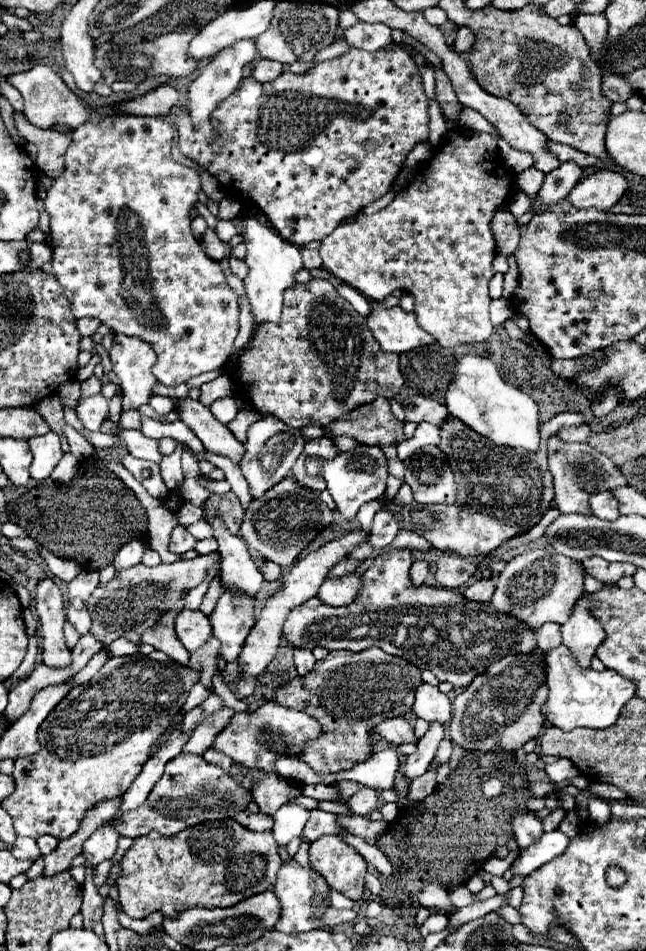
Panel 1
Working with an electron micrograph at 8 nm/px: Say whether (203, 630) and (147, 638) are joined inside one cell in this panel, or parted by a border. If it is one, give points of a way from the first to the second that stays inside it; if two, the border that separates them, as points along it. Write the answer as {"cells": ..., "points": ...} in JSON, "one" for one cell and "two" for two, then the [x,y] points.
{"cells":"two","points":[[180,608],[179,614],[176,616],[175,619],[176,634],[178,640],[180,640],[180,642],[191,653]]}

